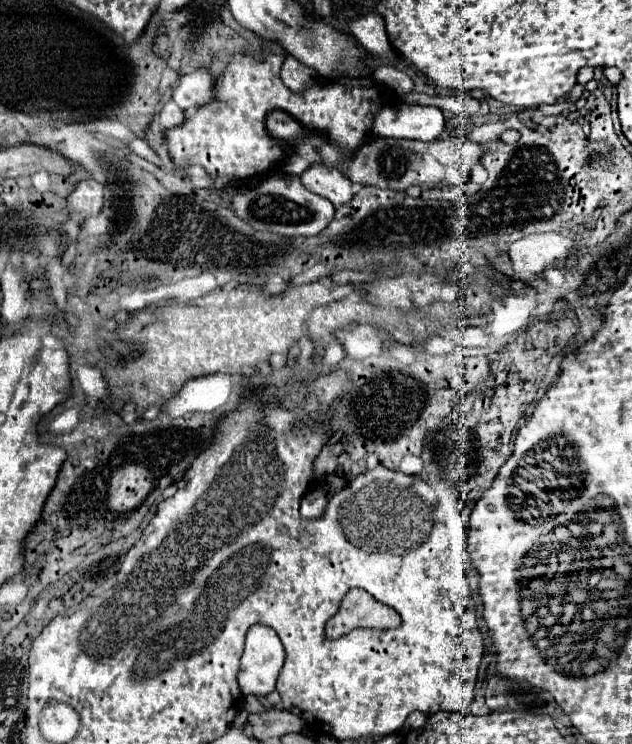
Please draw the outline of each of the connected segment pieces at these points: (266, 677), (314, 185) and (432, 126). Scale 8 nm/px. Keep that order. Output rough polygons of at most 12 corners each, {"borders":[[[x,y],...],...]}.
{"borders":[[[263,624],[247,630],[239,668],[245,696],[275,690],[285,650]],[[313,164],[301,174],[309,192],[335,206],[353,196],[351,182],[339,170]],[[399,102],[377,114],[379,138],[431,142],[445,122],[439,108]]]}

